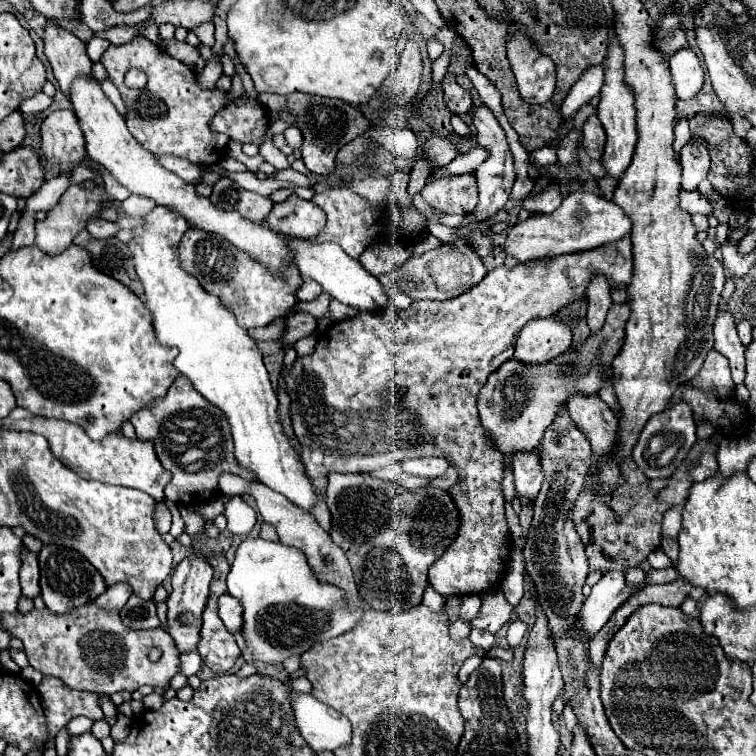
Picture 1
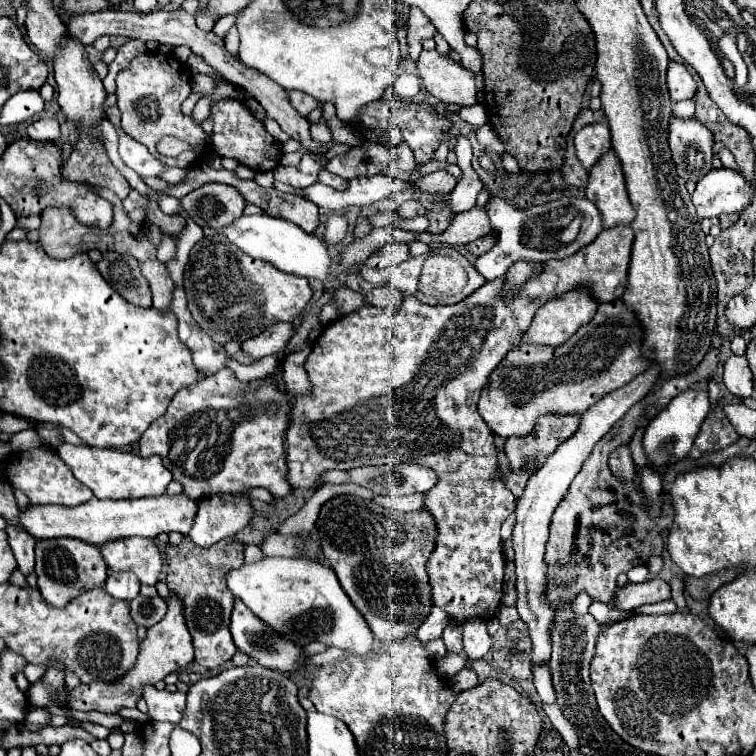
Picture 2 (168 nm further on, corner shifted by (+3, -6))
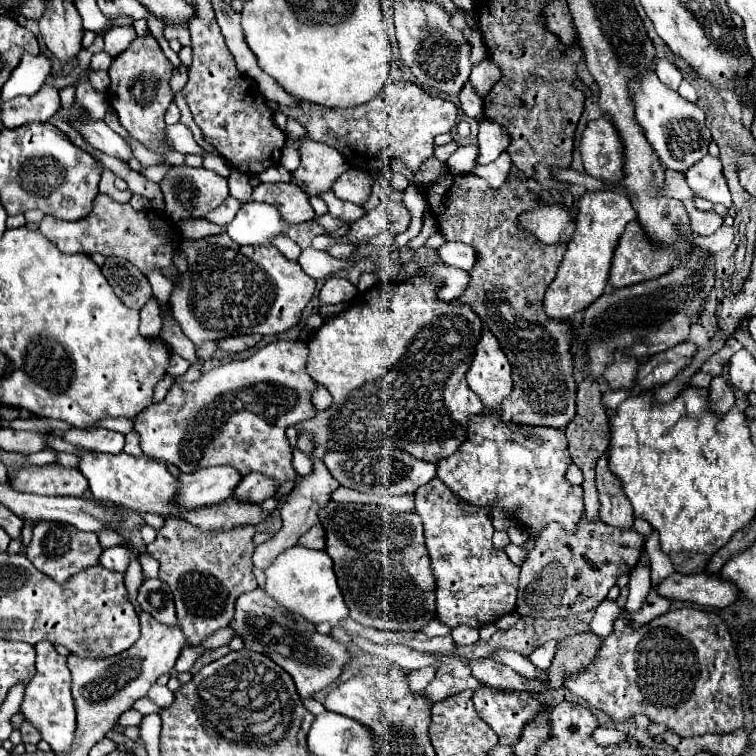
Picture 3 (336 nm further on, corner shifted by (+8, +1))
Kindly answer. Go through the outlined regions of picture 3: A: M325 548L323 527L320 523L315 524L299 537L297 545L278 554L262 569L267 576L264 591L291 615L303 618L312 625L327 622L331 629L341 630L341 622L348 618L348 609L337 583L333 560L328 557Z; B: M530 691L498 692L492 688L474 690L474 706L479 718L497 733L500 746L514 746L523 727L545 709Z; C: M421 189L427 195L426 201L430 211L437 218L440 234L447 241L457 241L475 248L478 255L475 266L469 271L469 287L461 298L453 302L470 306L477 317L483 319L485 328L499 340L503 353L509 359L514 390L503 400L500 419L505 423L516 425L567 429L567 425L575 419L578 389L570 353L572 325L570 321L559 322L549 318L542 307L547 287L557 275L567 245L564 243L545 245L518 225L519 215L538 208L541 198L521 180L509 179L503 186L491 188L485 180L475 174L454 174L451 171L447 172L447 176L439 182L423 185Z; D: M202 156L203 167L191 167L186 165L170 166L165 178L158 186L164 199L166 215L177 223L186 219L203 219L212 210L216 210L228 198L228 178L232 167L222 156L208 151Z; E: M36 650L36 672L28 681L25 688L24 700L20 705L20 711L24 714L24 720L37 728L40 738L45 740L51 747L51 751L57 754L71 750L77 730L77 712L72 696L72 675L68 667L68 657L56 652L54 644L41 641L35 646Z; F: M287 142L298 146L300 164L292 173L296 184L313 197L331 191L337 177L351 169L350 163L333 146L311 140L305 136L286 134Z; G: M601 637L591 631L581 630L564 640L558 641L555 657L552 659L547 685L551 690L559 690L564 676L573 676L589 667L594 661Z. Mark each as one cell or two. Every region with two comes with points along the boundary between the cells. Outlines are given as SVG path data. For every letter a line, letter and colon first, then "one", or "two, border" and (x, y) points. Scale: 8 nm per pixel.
A: two, border (297, 545), (300, 544), (323, 550)
B: one
C: one
D: two, border (202, 167), (211, 169), (227, 178)
E: one
F: one
G: one

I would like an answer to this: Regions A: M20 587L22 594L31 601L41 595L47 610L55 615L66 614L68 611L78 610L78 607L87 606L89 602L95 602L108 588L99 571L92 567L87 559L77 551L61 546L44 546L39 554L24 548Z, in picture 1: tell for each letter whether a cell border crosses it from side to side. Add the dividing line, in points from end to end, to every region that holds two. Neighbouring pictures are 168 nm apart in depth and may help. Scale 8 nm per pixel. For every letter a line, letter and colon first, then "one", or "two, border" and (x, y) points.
A: two, border (38, 554), (37, 564), (39, 567), (41, 594)

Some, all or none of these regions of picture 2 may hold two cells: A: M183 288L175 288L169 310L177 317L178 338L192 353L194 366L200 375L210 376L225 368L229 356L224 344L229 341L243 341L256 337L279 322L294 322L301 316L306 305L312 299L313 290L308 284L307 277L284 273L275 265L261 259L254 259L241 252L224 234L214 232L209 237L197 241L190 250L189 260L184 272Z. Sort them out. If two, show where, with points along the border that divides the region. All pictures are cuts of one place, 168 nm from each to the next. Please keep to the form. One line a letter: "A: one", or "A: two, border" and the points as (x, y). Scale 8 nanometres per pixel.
A: two, border (183, 288), (186, 305), (192, 319), (216, 342), (223, 346)

